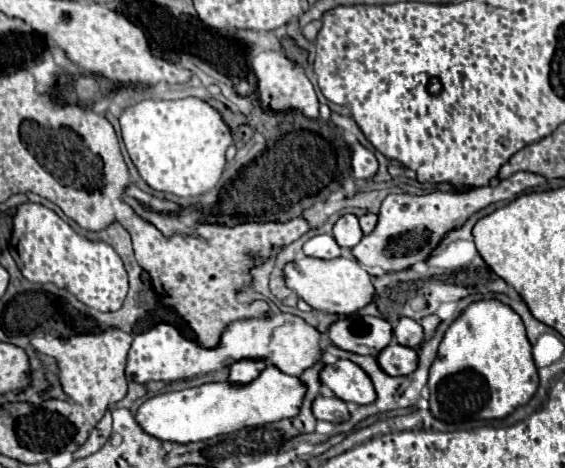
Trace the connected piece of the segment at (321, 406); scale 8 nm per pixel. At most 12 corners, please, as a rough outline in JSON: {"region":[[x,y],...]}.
{"region":[[317,396],[313,414],[317,420],[349,420],[341,398]]}

